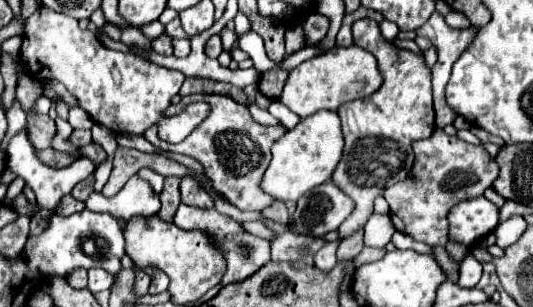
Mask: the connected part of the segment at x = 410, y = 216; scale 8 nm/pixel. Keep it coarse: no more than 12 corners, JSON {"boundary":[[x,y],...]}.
{"boundary":[[435,129],[383,197],[397,231],[449,241],[447,213],[499,175],[483,145]]}

